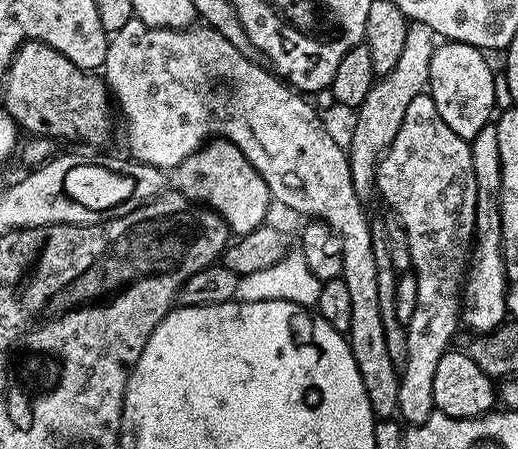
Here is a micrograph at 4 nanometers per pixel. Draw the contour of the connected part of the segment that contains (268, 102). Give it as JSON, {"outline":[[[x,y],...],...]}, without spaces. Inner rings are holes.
{"outline":[[[133,18],[130,22],[126,22],[126,26],[122,26],[122,30],[118,30],[117,32],[111,33],[110,39],[108,41],[108,49],[106,50],[106,58],[104,59],[104,67],[102,69],[102,79],[105,84],[108,85],[109,93],[114,101],[115,107],[118,109],[118,116],[124,119],[124,144],[128,147],[128,152],[130,155],[133,156],[133,161],[136,164],[149,164],[150,166],[154,166],[155,168],[162,168],[165,170],[174,170],[176,169],[179,164],[186,158],[190,158],[190,154],[194,154],[198,151],[199,148],[203,148],[205,144],[208,143],[209,140],[213,138],[223,138],[225,140],[229,140],[234,146],[238,146],[238,150],[242,150],[242,154],[246,154],[246,158],[250,162],[250,166],[254,166],[254,170],[258,170],[258,174],[262,176],[264,181],[266,182],[266,186],[270,190],[270,194],[272,195],[273,201],[277,205],[285,204],[286,207],[289,208],[292,212],[301,212],[302,215],[308,216],[304,218],[311,218],[312,220],[323,220],[325,224],[330,225],[332,231],[335,232],[336,236],[340,240],[340,253],[342,254],[342,277],[346,284],[348,291],[350,292],[350,299],[351,299],[351,319],[350,319],[350,326],[346,333],[346,339],[348,341],[348,345],[352,347],[352,353],[354,354],[354,362],[358,366],[358,374],[362,374],[362,386],[366,386],[366,398],[370,400],[370,406],[372,407],[372,415],[377,418],[392,418],[397,415],[396,407],[398,406],[398,386],[400,385],[400,378],[398,375],[398,365],[394,362],[390,362],[390,354],[386,351],[386,334],[384,333],[384,327],[382,326],[382,310],[378,306],[378,266],[374,262],[374,246],[372,245],[372,229],[373,225],[371,223],[368,224],[368,216],[364,213],[363,208],[360,206],[362,204],[362,198],[357,195],[356,191],[354,190],[354,184],[352,179],[350,178],[350,166],[348,165],[348,154],[347,151],[342,147],[342,144],[339,144],[338,141],[335,140],[334,137],[328,133],[328,128],[326,125],[320,121],[320,116],[318,113],[315,112],[314,109],[311,108],[310,105],[307,104],[305,97],[301,95],[301,93],[293,90],[289,85],[285,84],[283,80],[277,78],[267,67],[259,68],[261,65],[257,63],[255,60],[247,60],[245,56],[242,54],[238,54],[238,50],[234,50],[234,46],[230,46],[230,42],[226,42],[226,38],[222,38],[222,34],[218,34],[218,30],[214,30],[213,28],[209,28],[207,26],[193,26],[191,28],[151,28],[150,26],[146,26],[140,20]]]}

